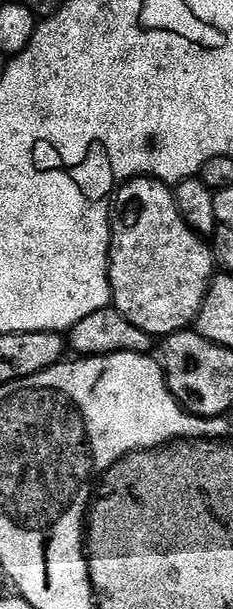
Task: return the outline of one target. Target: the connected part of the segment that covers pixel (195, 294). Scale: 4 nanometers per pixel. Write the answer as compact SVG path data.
M152 176L130 179L125 189L131 197L131 207L123 218L123 231L117 234L117 266L123 269L123 282L135 289L139 297L139 310L147 318L155 321L159 330L178 332L192 325L199 317L201 308L211 291L211 283L217 274L215 251L207 247L204 239L191 224L187 223L179 211L176 191Z

